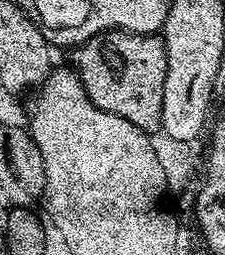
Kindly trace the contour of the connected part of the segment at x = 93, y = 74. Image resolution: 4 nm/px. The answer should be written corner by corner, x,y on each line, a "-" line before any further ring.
104,31
82,44
74,55
74,70
79,72
81,85
85,85
85,93
89,101
97,105
97,109
125,117
129,125
137,125
137,129
148,133
158,132
162,128
167,50
158,34
135,35
131,31

